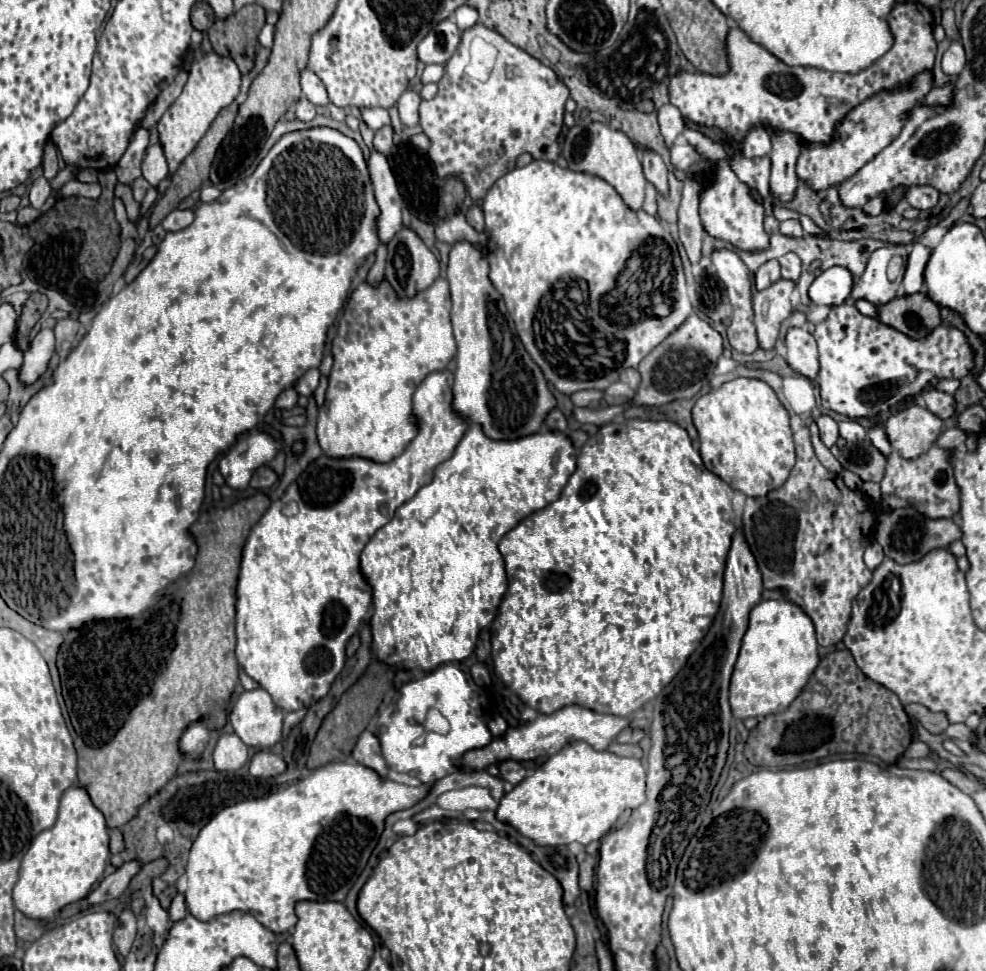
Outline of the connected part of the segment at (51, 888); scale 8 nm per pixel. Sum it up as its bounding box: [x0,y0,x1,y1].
[13,788,109,922]

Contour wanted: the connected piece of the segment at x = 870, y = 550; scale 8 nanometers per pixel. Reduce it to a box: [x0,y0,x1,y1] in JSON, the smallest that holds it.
[865,542,883,570]

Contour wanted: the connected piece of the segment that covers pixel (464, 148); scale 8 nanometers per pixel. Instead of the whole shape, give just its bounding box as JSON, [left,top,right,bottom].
[419,24,569,202]

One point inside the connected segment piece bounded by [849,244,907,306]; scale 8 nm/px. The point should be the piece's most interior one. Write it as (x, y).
(873, 285)

